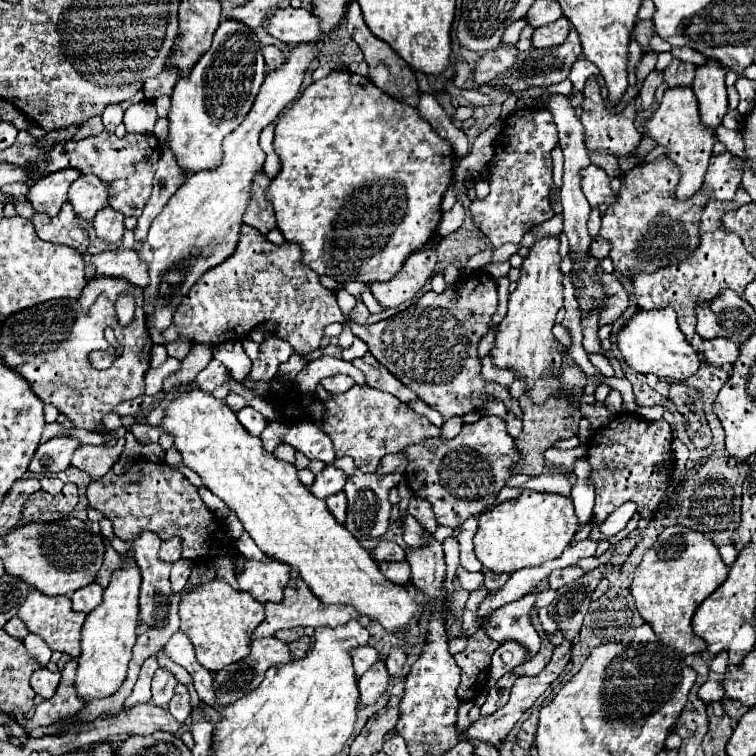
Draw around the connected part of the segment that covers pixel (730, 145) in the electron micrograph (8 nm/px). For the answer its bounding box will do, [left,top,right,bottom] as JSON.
[716,127,744,159]

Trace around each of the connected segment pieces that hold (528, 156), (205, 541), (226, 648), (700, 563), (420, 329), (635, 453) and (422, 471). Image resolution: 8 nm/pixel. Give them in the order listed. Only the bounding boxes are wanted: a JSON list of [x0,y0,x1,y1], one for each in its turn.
[[470,109,558,247],[86,459,232,561],[180,579,264,671],[630,525,728,655],[352,271,522,419],[588,413,676,545],[402,417,522,527]]

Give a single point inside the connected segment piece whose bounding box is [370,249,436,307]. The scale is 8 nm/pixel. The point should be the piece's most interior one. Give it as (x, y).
(419, 267)

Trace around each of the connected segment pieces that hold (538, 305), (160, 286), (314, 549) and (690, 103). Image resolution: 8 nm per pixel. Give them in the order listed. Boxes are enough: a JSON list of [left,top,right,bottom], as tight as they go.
[[490,235,564,403],[138,43,316,333],[162,389,422,633],[642,87,714,201]]

